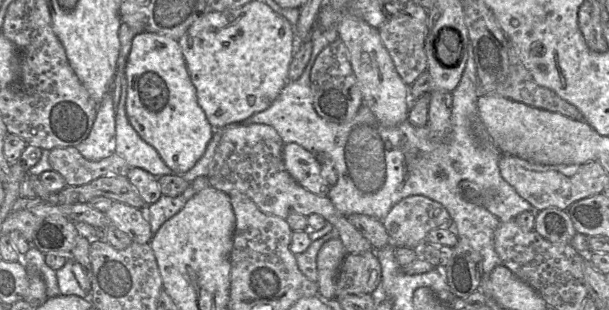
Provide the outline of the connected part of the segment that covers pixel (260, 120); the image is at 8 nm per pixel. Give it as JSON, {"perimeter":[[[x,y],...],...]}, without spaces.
{"perimeter":[[[337,25],[330,28],[315,26],[308,38],[312,41],[313,49],[303,74],[299,79],[289,81],[269,108],[252,115],[241,124],[270,125],[277,131],[284,144],[297,143],[316,156],[328,157],[337,172],[338,180],[335,185],[330,187],[327,197],[342,215],[347,217],[357,213],[383,220],[392,207],[401,200],[414,195],[422,195],[446,208],[453,220],[453,230],[457,233],[460,232],[462,224],[462,211],[467,207],[467,203],[463,203],[462,207],[459,207],[460,196],[463,196],[463,190],[467,189],[475,191],[480,197],[481,206],[495,215],[500,222],[515,220],[518,215],[526,211],[535,211],[534,207],[502,177],[499,169],[499,159],[502,153],[494,145],[483,123],[480,126],[476,123],[477,104],[482,93],[478,85],[474,52],[470,43],[468,44],[466,67],[458,86],[452,92],[451,131],[445,140],[431,141],[426,126],[413,126],[407,119],[397,126],[385,127],[378,122],[372,111],[364,104],[352,120],[343,124],[326,121],[317,114],[313,106],[310,88],[311,71],[318,55],[338,38]]]}

